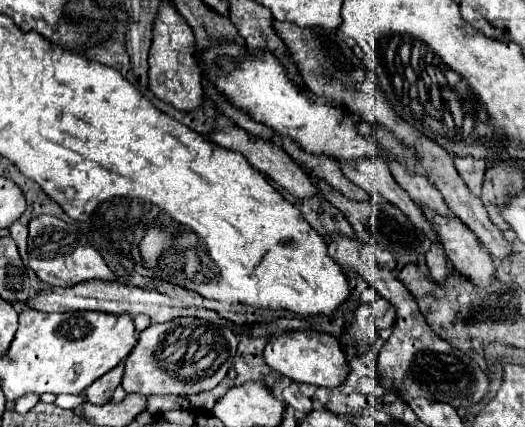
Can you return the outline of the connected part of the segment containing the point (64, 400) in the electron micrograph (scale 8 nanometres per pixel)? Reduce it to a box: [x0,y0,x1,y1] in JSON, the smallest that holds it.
[55,394,83,410]

